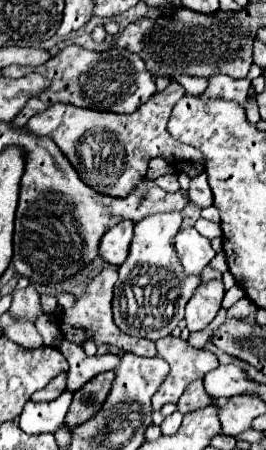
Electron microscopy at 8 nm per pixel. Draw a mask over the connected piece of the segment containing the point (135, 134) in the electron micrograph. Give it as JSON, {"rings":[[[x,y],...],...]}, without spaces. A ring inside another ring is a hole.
{"rings":[[[172,80],[162,92],[156,92],[134,114],[112,114],[54,104],[50,110],[30,118],[26,128],[38,136],[52,138],[86,186],[112,198],[126,198],[136,190],[138,182],[146,174],[148,162],[154,156],[174,156],[178,142],[166,130],[166,122],[182,94],[182,86]]]}

